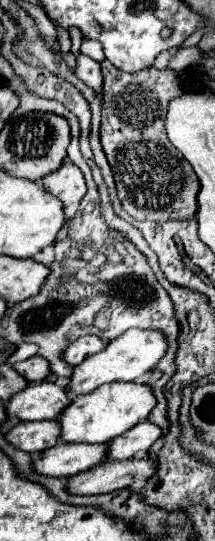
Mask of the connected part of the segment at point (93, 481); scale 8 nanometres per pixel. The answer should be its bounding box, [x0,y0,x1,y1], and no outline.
[66,458,156,496]

